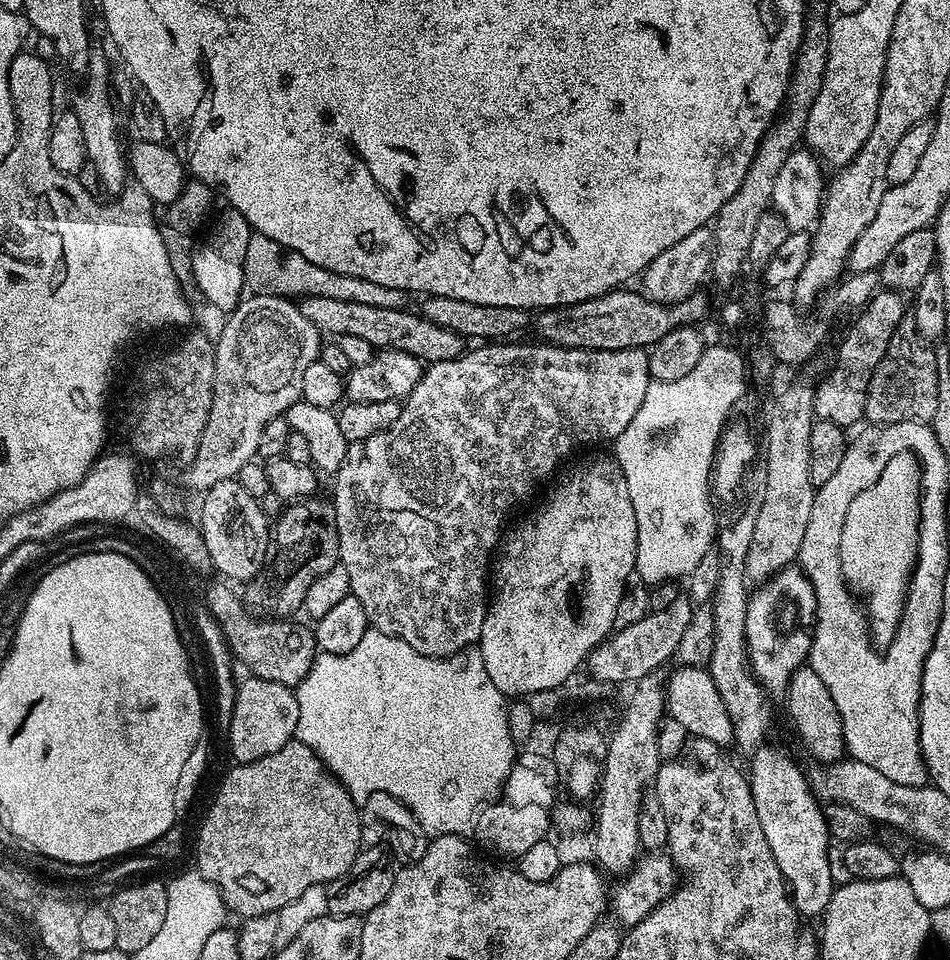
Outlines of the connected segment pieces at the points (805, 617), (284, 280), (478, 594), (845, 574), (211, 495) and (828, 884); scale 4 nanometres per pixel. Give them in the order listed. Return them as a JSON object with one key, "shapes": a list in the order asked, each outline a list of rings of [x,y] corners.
{"shapes":[[[[799,566],[783,568],[757,588],[746,606],[744,647],[748,650],[748,667],[765,692],[783,693],[794,670],[805,667],[816,622],[816,595],[808,575]]],[[[253,232],[246,245],[246,262],[244,263],[244,283],[253,293],[270,296],[287,296],[303,298],[338,298],[341,302],[363,302],[365,306],[386,306],[387,308],[404,308],[405,293],[390,286],[378,286],[378,282],[366,282],[366,278],[354,278],[348,274],[334,274],[334,270],[322,270],[314,266],[302,254],[266,238],[266,234]]],[[[484,342],[473,350],[465,351],[464,355],[447,360],[446,362],[438,362],[437,364],[428,364],[424,370],[424,376],[418,382],[418,386],[414,386],[414,390],[408,395],[407,400],[403,401],[400,413],[398,414],[398,422],[394,422],[394,426],[390,426],[390,430],[382,430],[382,434],[374,434],[374,438],[366,438],[362,443],[352,442],[348,445],[348,453],[346,454],[346,462],[342,462],[342,466],[334,474],[336,480],[336,496],[334,495],[334,503],[336,505],[336,525],[338,526],[338,538],[340,539],[340,563],[346,566],[346,571],[350,573],[350,586],[352,587],[350,595],[358,598],[358,602],[362,602],[362,610],[366,610],[366,618],[369,625],[377,628],[382,634],[390,634],[394,638],[402,638],[402,642],[406,642],[410,646],[414,646],[414,650],[418,650],[418,654],[423,656],[438,656],[447,658],[450,656],[461,655],[465,650],[471,649],[473,646],[479,645],[480,635],[482,634],[482,622],[484,616],[488,613],[488,605],[490,603],[490,584],[484,581],[484,575],[489,575],[490,565],[494,560],[494,553],[497,551],[498,545],[502,539],[502,533],[505,531],[506,523],[504,519],[508,516],[511,508],[519,506],[523,500],[528,500],[536,492],[536,487],[543,480],[551,481],[557,475],[556,467],[571,454],[575,448],[580,448],[584,444],[584,440],[588,444],[600,444],[603,440],[614,442],[622,434],[622,430],[626,430],[626,426],[630,426],[630,422],[634,418],[634,414],[638,414],[638,406],[642,406],[642,398],[646,398],[646,390],[650,383],[648,374],[648,352],[642,348],[622,349],[622,350],[594,350],[594,349],[568,349],[559,348],[554,344],[545,342],[535,342],[536,344],[512,344],[514,342]]],[[[899,451],[890,456],[876,480],[854,496],[843,516],[836,572],[840,572],[840,588],[844,588],[844,596],[852,600],[856,628],[860,628],[860,636],[864,636],[864,648],[872,652],[872,660],[888,660],[888,652],[892,652],[900,628],[904,628],[904,612],[908,612],[908,596],[912,596],[912,580],[916,580],[916,568],[920,568],[920,548],[926,541],[916,529],[916,514],[921,506],[920,463],[912,452]]],[[[236,479],[218,482],[218,486],[203,493],[202,500],[204,500],[205,524],[203,527],[212,528],[210,547],[215,567],[224,568],[229,581],[255,581],[264,566],[266,555],[266,521],[260,509],[260,501],[250,498],[250,494],[242,490]]],[[[761,746],[751,753],[752,772],[747,773],[762,834],[774,850],[774,862],[782,870],[790,889],[792,905],[801,917],[823,917],[834,891],[832,860],[828,857],[830,837],[821,801],[812,792],[812,785],[803,772],[780,748]]]]}

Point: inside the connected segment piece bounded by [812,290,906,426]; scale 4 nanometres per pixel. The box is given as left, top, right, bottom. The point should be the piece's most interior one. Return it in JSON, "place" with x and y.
{"place":[841,396]}

